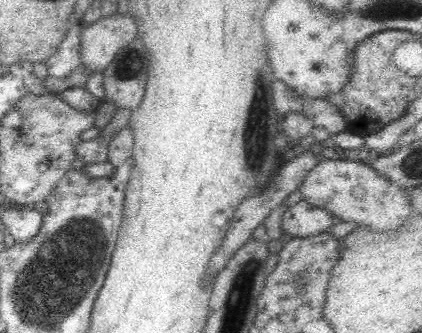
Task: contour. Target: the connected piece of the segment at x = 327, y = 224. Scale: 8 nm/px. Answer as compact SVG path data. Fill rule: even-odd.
M300 201L295 206L283 209L281 220L283 234L300 239L328 232L333 226L332 218L333 215L327 210Z

